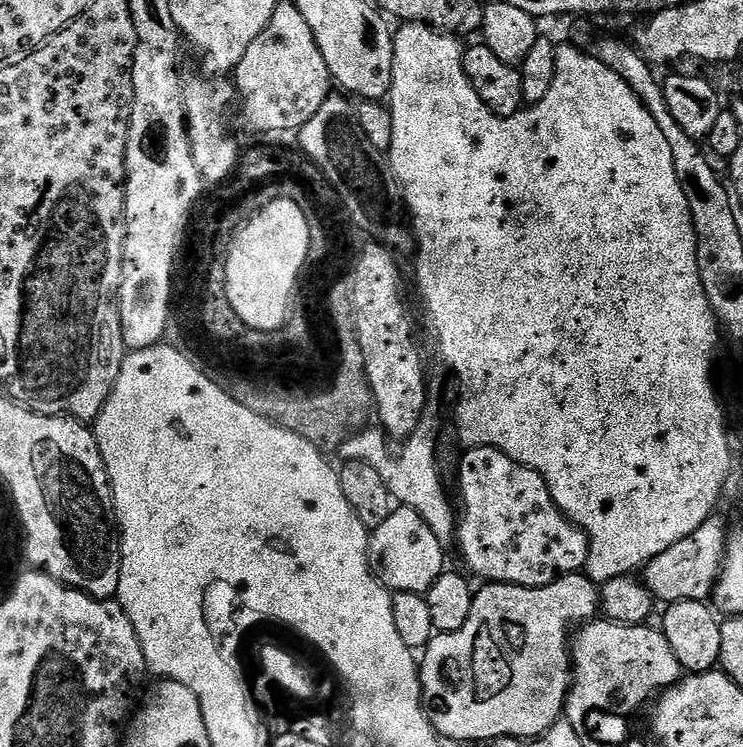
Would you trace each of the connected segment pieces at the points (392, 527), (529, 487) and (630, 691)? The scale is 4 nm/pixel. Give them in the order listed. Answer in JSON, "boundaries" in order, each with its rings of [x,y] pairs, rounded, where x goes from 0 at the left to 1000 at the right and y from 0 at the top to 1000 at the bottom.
{"boundaries":[[[[542,677],[529,683],[514,704],[499,708],[495,719],[495,754],[501,758],[501,767],[529,794],[575,795],[579,784],[584,784],[600,764],[598,744],[600,735],[584,718],[580,704],[559,683]]],[[[633,600],[623,608],[626,610],[619,616],[619,669],[624,676],[616,680],[612,727],[616,730],[616,734],[619,731],[619,739],[624,743],[626,752],[630,754],[631,763],[629,762],[629,764],[634,767],[637,772],[639,772],[638,770],[647,771],[647,778],[661,779],[664,782],[696,782],[697,784],[708,784],[709,787],[734,787],[762,768],[786,766],[787,762],[790,762],[790,715],[775,701],[771,701],[770,697],[760,693],[759,685],[748,676],[746,667],[740,661],[738,647],[735,647],[720,629],[703,624],[697,618],[692,618],[692,613],[676,608],[668,600]]],[[[803,827],[791,831],[769,853],[770,918],[759,942],[759,959],[773,977],[787,979],[786,963],[795,953],[845,959],[871,937],[882,938],[896,922],[915,914],[918,896],[913,881],[907,881],[907,870],[902,870],[892,845],[878,839],[872,835],[843,838]]]]}

